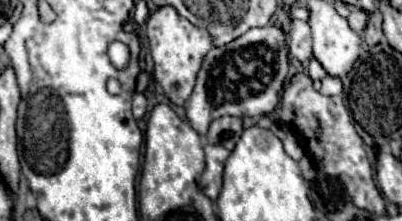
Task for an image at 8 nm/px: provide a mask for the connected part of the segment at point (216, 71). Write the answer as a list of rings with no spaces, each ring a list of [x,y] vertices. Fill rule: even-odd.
[[[253,27],[235,41],[213,47],[197,75],[197,87],[187,101],[187,119],[191,127],[205,137],[209,123],[223,115],[233,117],[259,117],[273,113],[279,105],[279,91],[289,77],[285,33],[277,27]],[[229,91],[237,103],[229,103]]]

